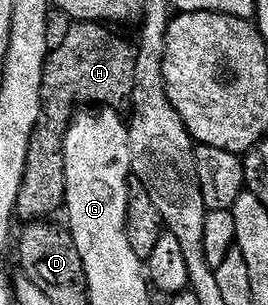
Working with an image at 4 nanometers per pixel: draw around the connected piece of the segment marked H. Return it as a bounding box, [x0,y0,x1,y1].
[16,21,136,224]

